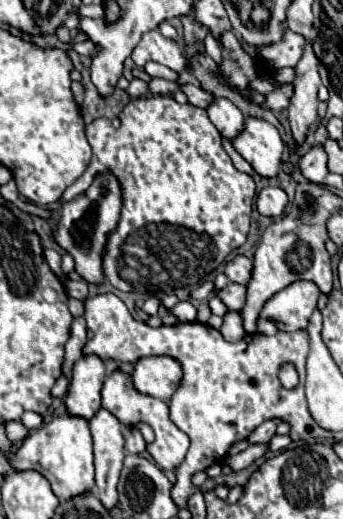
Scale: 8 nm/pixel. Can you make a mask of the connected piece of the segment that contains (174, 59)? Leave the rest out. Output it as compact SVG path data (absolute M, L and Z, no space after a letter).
M157 29L155 31L147 31L139 45L133 49L131 59L137 67L143 67L147 61L157 61L177 73L181 73L185 69L185 57L179 49L179 45L167 37L163 37Z

